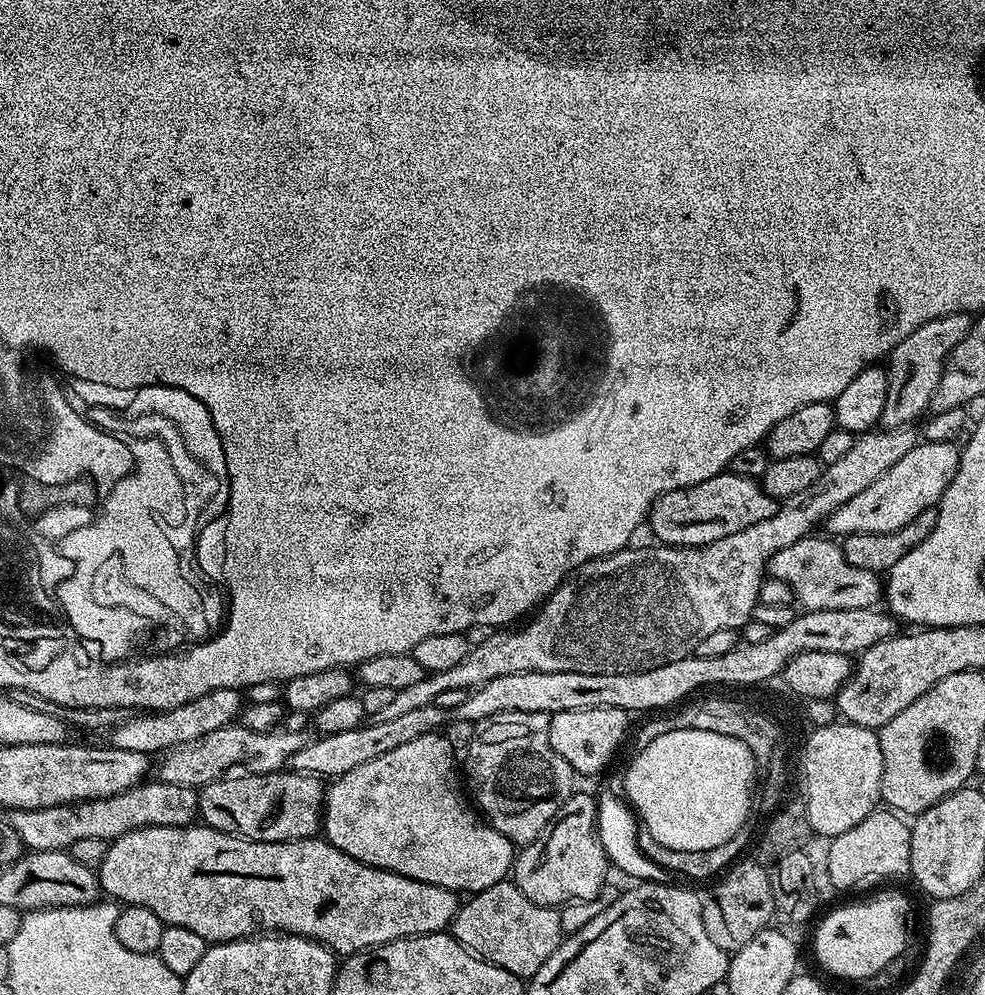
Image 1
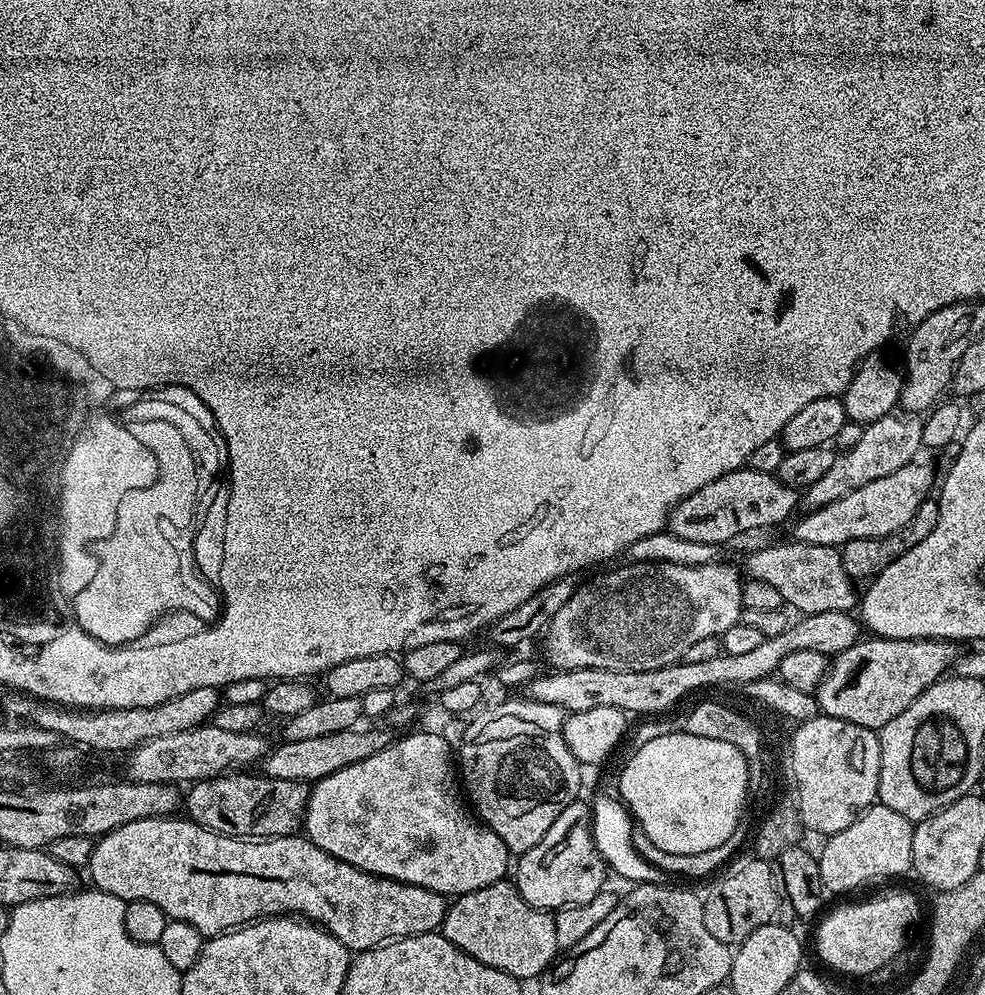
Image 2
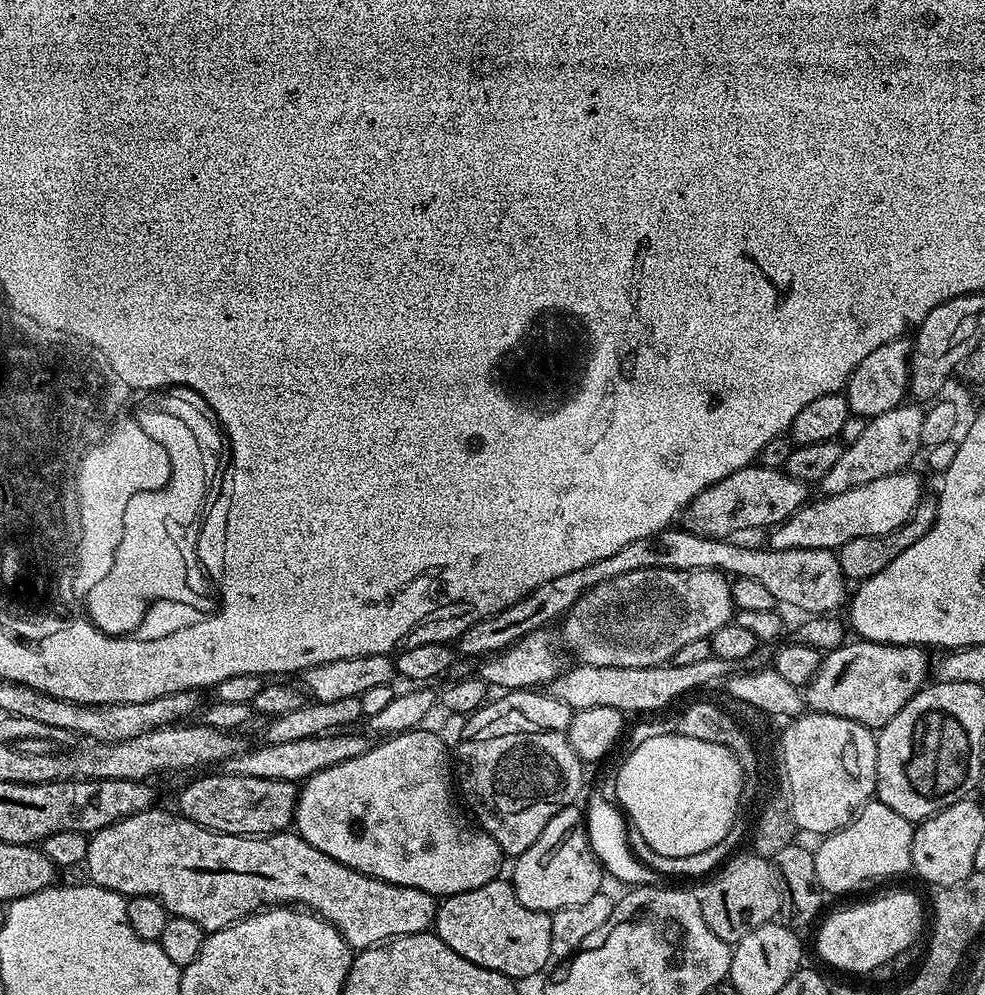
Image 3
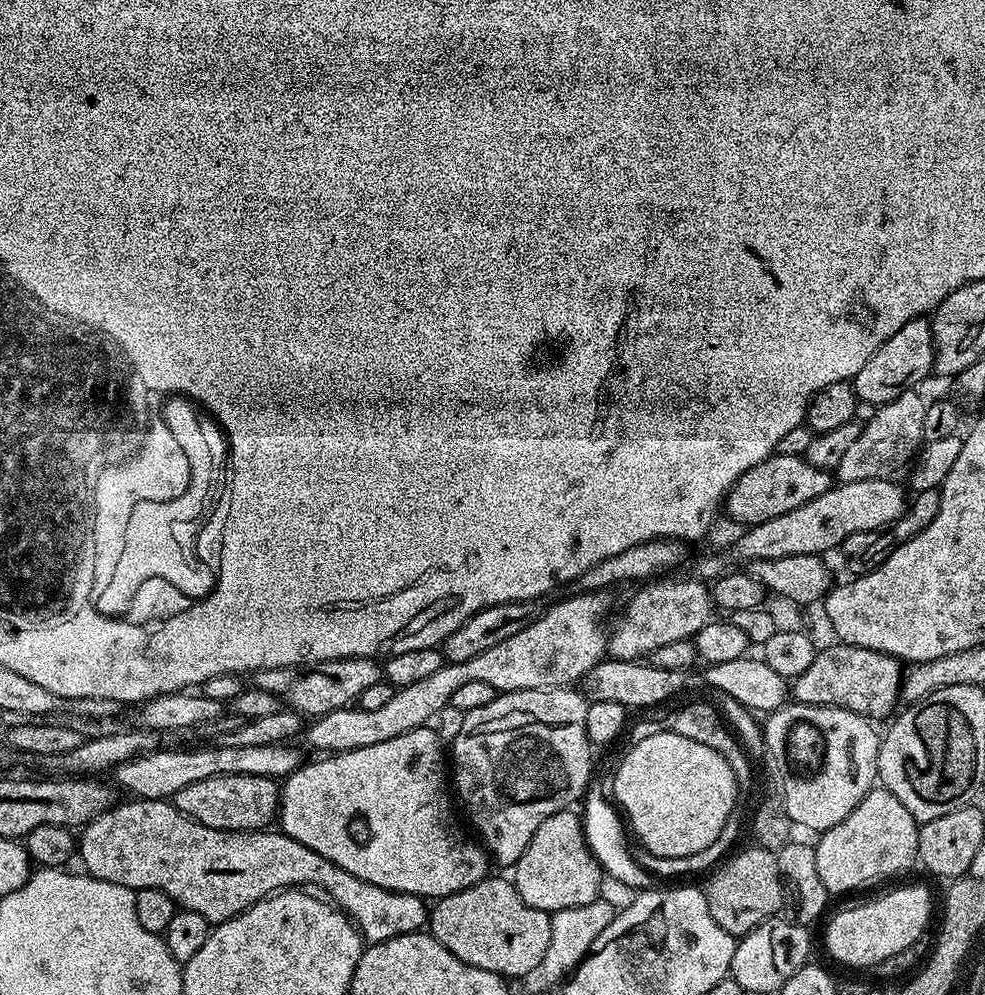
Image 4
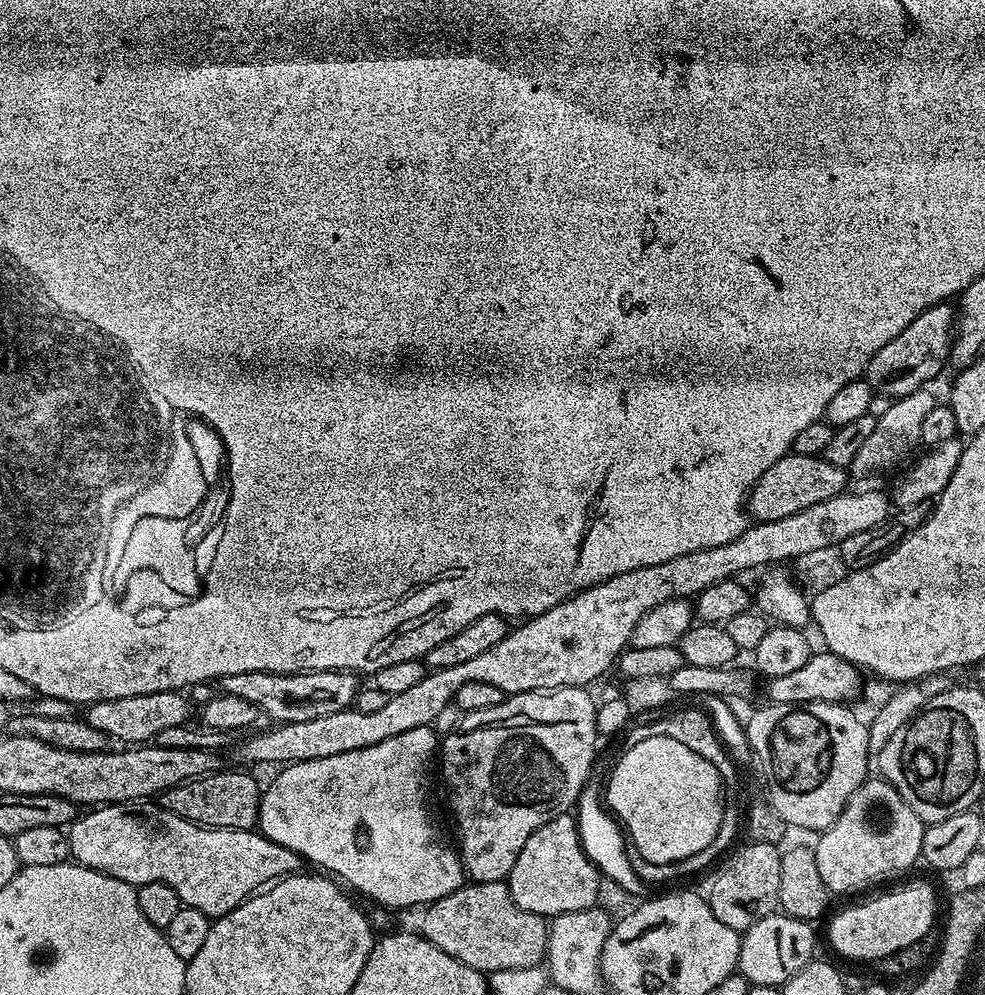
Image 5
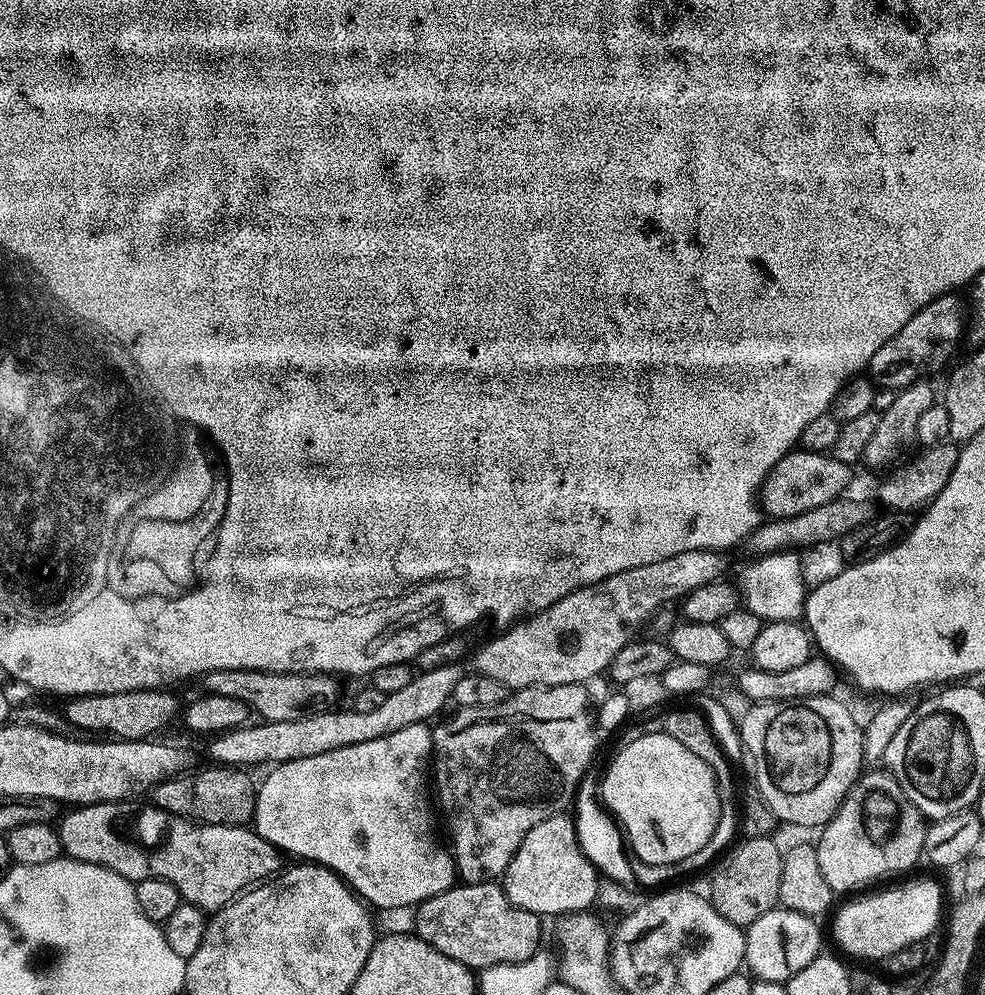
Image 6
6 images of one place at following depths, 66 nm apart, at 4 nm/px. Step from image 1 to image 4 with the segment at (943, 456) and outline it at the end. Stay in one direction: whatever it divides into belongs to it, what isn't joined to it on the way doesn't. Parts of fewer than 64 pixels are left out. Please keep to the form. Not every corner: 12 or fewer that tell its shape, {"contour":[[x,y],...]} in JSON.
{"contour":[[895,479],[837,483],[753,524],[736,560],[820,556],[906,511]]}

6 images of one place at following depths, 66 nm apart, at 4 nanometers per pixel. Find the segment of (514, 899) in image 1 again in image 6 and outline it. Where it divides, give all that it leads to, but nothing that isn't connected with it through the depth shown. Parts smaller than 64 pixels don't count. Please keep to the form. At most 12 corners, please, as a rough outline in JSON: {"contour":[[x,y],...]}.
{"contour":[[499,883],[415,905],[415,935],[473,970],[541,951]]}

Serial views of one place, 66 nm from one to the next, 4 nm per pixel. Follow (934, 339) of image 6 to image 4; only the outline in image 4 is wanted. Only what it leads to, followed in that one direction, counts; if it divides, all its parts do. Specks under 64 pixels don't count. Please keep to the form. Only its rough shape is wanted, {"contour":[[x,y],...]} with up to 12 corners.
{"contour":[[906,322],[858,370],[857,401],[888,404],[933,371],[932,326]]}

